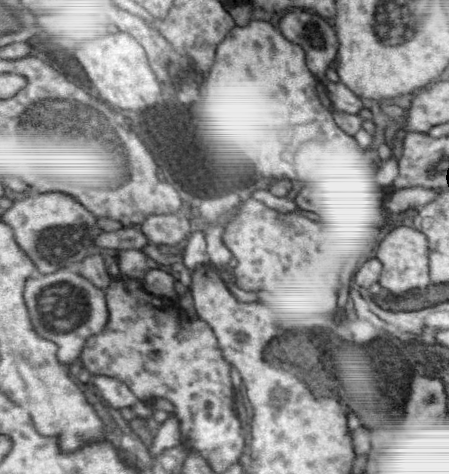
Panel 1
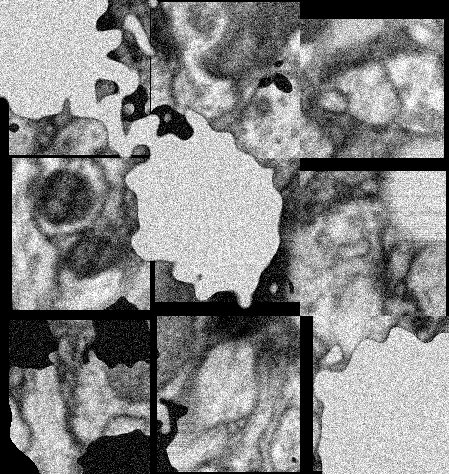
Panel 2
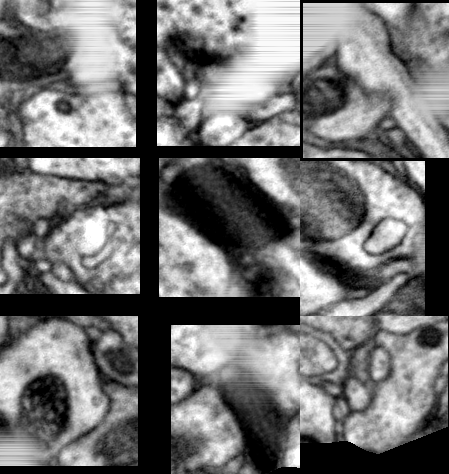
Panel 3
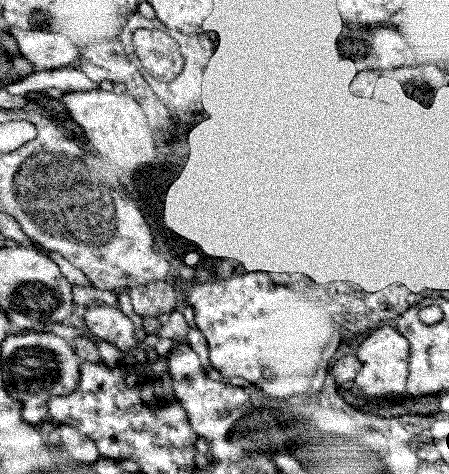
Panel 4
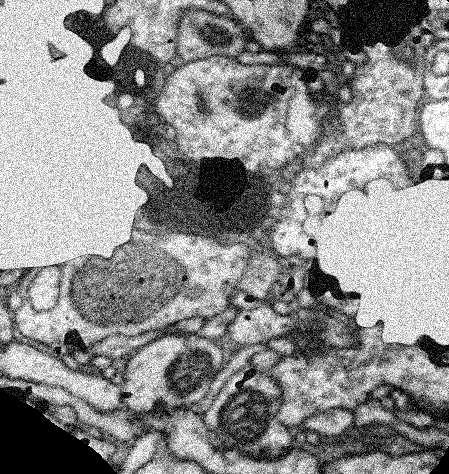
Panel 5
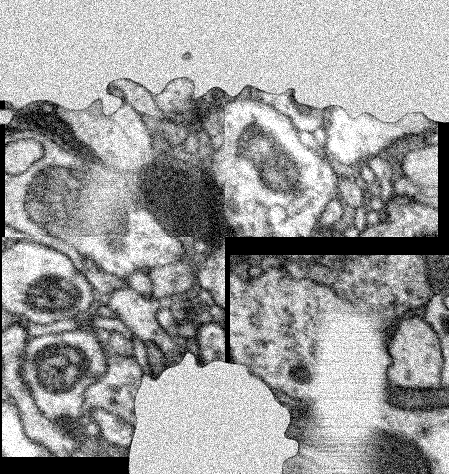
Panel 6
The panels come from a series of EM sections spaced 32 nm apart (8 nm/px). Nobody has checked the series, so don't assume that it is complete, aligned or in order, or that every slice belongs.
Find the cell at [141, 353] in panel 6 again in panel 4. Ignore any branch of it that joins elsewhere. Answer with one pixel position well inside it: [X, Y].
[111, 357]

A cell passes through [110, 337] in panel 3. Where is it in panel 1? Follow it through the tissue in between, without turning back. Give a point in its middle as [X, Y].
[316, 37]

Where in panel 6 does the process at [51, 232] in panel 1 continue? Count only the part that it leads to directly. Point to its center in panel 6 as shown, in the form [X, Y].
[37, 283]

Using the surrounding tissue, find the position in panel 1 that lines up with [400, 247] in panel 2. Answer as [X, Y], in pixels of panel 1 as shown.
[349, 111]

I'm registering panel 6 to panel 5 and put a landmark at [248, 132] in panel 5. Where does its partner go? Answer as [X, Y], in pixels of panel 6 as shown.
[257, 192]

